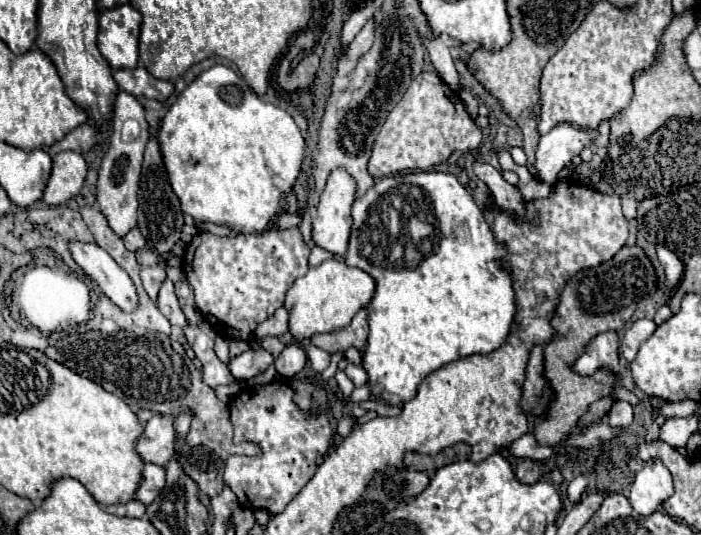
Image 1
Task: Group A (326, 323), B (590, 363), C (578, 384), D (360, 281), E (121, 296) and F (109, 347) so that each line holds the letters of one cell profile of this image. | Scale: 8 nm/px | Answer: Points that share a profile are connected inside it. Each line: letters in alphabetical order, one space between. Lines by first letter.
A D
B
C
E
F

